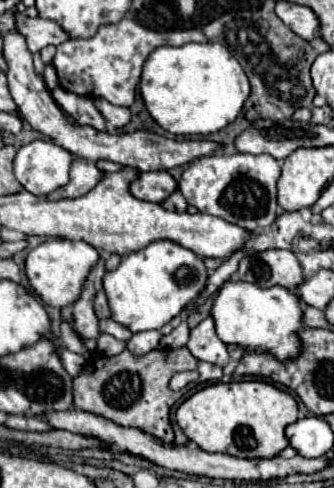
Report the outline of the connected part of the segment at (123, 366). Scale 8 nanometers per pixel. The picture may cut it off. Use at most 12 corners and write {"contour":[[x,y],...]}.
{"contour":[[186,347],[98,355],[74,379],[74,407],[172,443],[168,383],[220,365]]}

